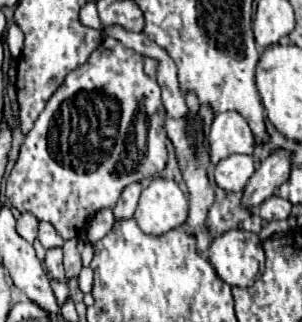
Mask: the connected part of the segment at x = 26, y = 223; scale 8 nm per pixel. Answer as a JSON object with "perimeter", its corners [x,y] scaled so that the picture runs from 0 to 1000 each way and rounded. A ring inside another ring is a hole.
{"perimeter":[[[76,658],[56,677],[56,720],[89,752],[109,752],[123,739],[123,677],[103,658]]]}

